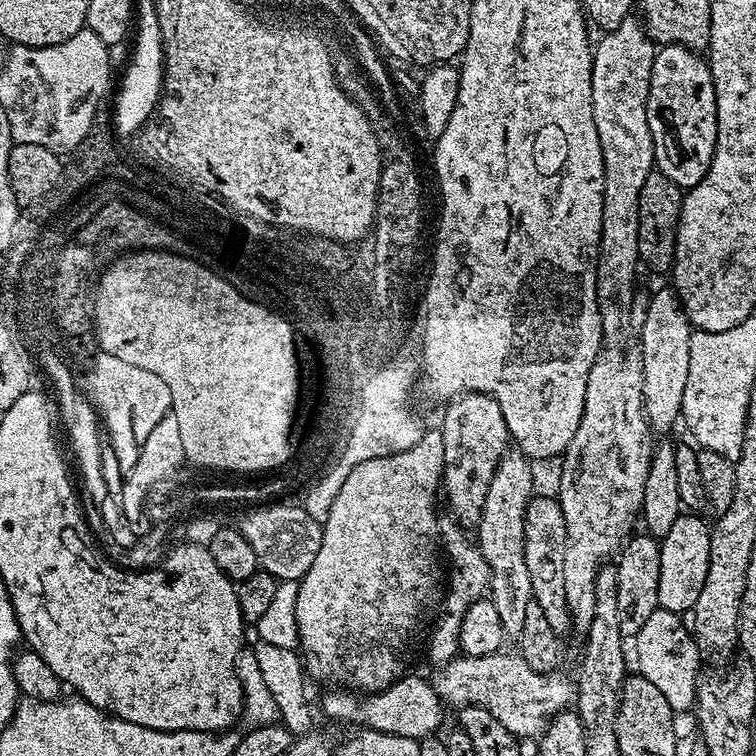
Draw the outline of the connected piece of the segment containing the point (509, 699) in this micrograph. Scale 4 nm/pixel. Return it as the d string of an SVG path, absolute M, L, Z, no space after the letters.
M501 650L482 658L457 655L455 660L435 669L436 677L432 676L430 680L433 690L445 705L456 704L455 707L461 709L473 704L482 710L490 710L490 714L494 714L494 718L517 738L539 737L548 723L573 703L573 681L569 677L567 680L560 670L538 674L538 670L530 670L518 654L507 656L506 653Z

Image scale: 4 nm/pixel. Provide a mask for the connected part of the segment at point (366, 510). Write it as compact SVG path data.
M424 430L418 442L414 443L410 449L382 458L370 458L366 462L354 466L354 470L350 470L350 474L346 474L346 478L338 490L338 498L334 498L334 506L330 506L330 514L322 521L324 526L322 546L318 546L318 555L314 557L310 570L306 570L306 574L299 581L300 589L297 598L298 648L302 653L303 663L311 675L313 672L318 679L329 680L328 684L332 686L351 686L360 694L380 692L395 683L401 675L402 669L400 667L404 664L404 648L400 645L400 640L416 640L420 635L423 637L435 621L442 603L442 572L440 576L442 556L438 551L436 492L438 496L438 489L441 487L443 478L444 443L442 442L442 434L438 430L432 430L432 432Z

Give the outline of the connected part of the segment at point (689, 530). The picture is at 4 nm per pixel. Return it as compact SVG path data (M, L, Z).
M681 514L678 522L674 522L670 534L666 534L660 541L660 569L658 570L658 602L660 608L679 614L691 613L692 607L698 602L698 594L702 594L702 585L706 583L706 570L710 562L710 538L712 537L709 525L703 524L696 514Z

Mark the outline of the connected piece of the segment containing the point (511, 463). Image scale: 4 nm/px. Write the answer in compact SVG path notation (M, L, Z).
M508 450L490 478L490 490L486 490L486 506L482 506L482 518L478 525L478 543L486 558L486 566L492 577L488 592L502 618L505 637L518 638L526 619L526 606L530 606L532 587L530 573L526 571L526 506L532 500L533 461L519 450Z

